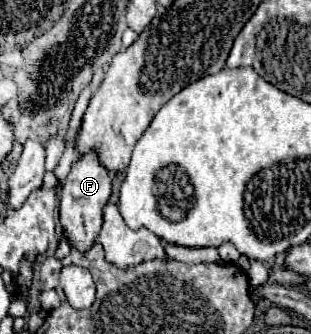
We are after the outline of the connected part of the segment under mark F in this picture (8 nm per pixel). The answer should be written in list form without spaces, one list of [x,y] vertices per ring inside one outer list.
[[[94,152],[84,154],[72,164],[72,170],[66,178],[64,188],[68,190],[66,196],[60,196],[60,224],[62,224],[64,236],[72,248],[80,252],[88,252],[100,234],[102,208],[106,206],[112,194],[110,172],[98,162],[98,156]]]

